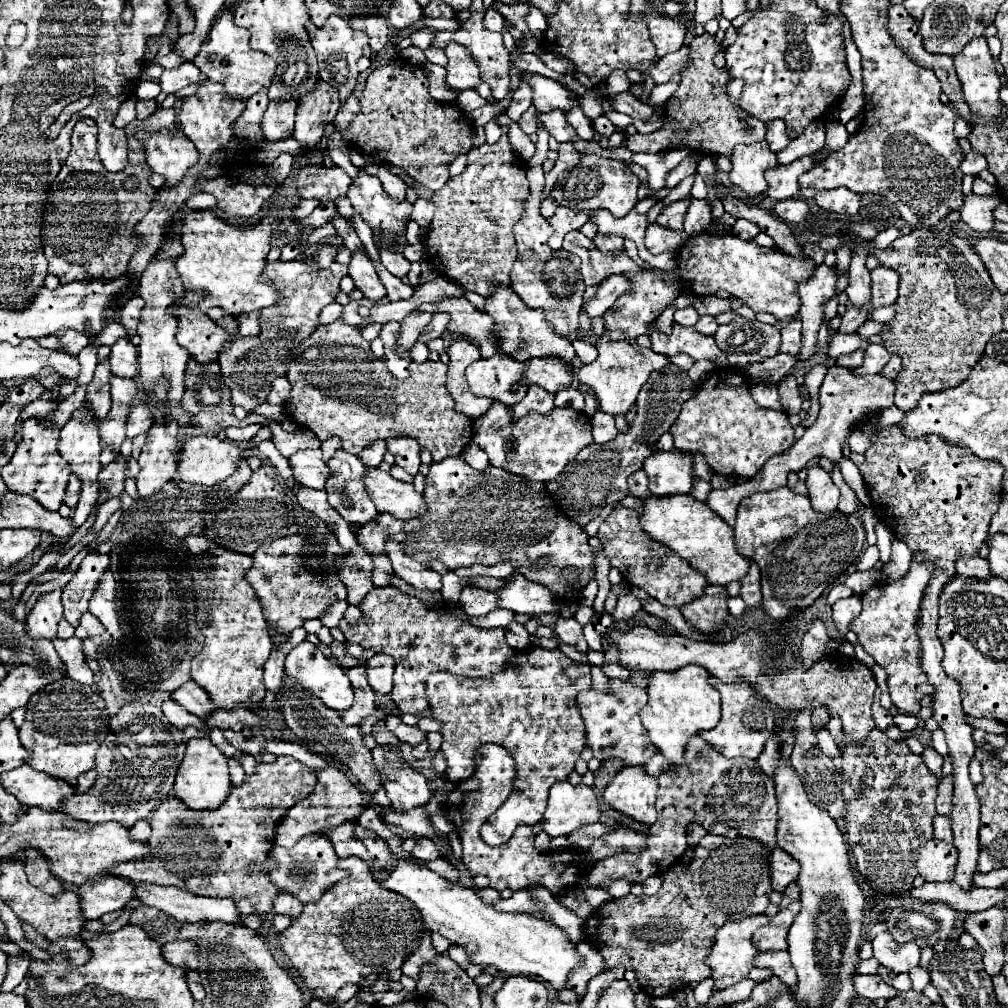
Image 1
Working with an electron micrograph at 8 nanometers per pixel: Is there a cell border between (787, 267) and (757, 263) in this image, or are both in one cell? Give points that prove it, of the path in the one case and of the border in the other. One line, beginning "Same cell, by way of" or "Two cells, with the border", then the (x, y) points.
Same cell, by way of (778, 264)

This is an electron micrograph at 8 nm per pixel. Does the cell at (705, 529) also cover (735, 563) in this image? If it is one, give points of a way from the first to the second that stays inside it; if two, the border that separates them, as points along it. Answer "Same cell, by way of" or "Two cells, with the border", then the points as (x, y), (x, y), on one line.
Same cell, by way of (717, 548)

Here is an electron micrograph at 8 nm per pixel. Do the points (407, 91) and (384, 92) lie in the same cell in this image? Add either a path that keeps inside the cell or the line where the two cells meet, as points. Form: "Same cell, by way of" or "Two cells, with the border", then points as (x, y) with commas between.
Same cell, by way of (398, 85), (389, 95)

